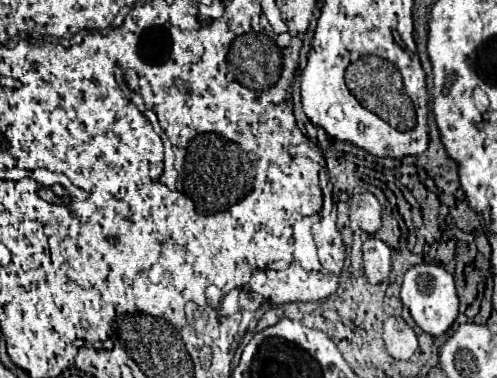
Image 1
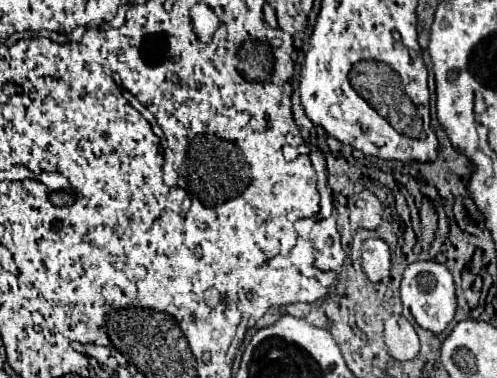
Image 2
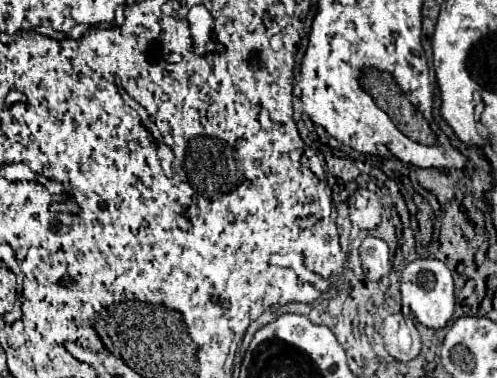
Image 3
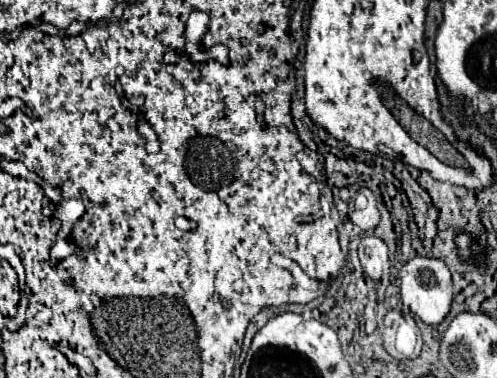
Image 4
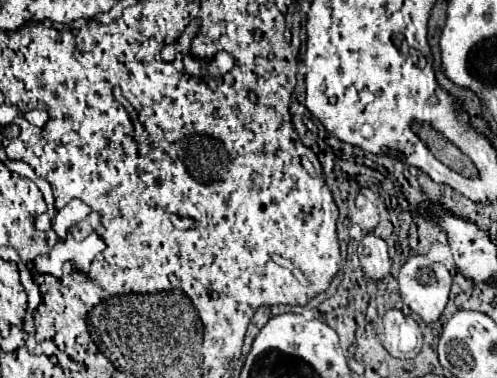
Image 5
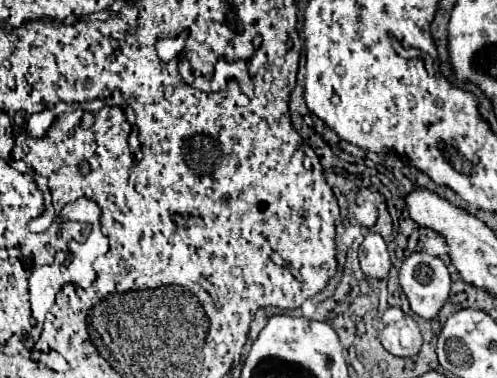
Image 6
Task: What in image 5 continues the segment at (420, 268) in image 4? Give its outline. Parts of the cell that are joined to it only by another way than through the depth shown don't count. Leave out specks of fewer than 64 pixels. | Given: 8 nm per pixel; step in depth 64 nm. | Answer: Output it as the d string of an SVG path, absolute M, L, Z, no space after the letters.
M412 256L408 258L408 262L400 268L400 294L402 294L402 302L406 306L410 306L410 310L414 314L418 314L424 322L436 322L440 318L440 314L444 312L446 304L448 304L448 296L450 296L450 272L444 264L440 262L432 262L426 256Z

